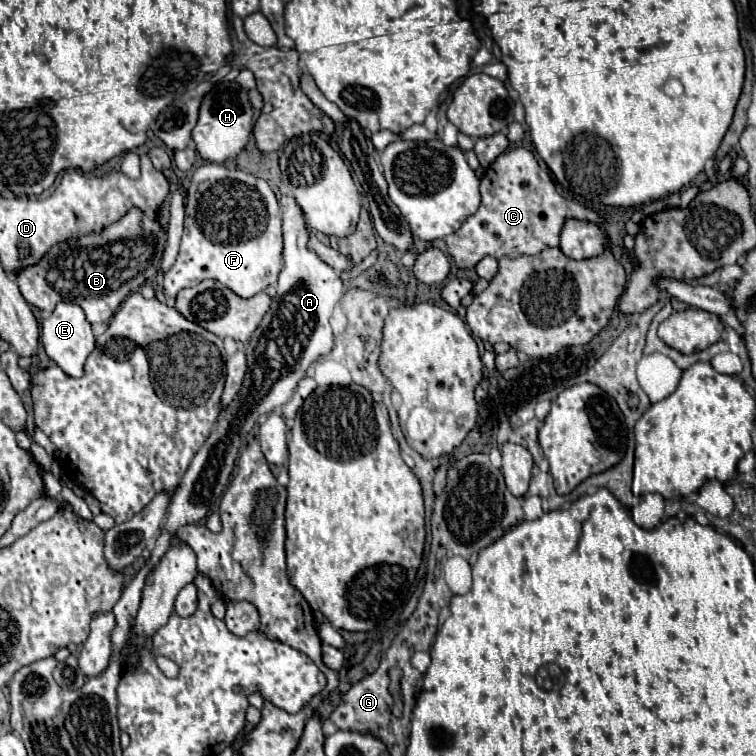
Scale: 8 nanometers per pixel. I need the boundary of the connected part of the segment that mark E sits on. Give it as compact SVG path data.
M58 303L56 309L48 317L42 319L40 341L46 349L46 355L70 377L82 377L84 375L84 363L96 347L90 323L86 321L84 311L74 303Z

